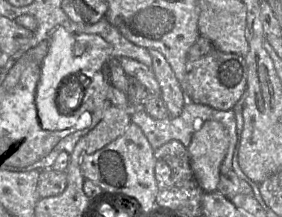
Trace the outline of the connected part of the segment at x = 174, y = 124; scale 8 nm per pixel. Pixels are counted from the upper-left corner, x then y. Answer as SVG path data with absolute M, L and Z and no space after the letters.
M187 101L182 113L175 118L169 116L164 120L156 120L148 115L143 108L133 108L131 115L131 122L141 128L154 150L159 149L161 146L172 140L177 140L183 144L183 146L188 148L194 133L197 132L206 121L218 121L226 128L229 137L229 148L220 167L220 174L226 174L229 171L233 171L232 159L238 141L236 116L233 109L228 111L219 111L203 104Z

